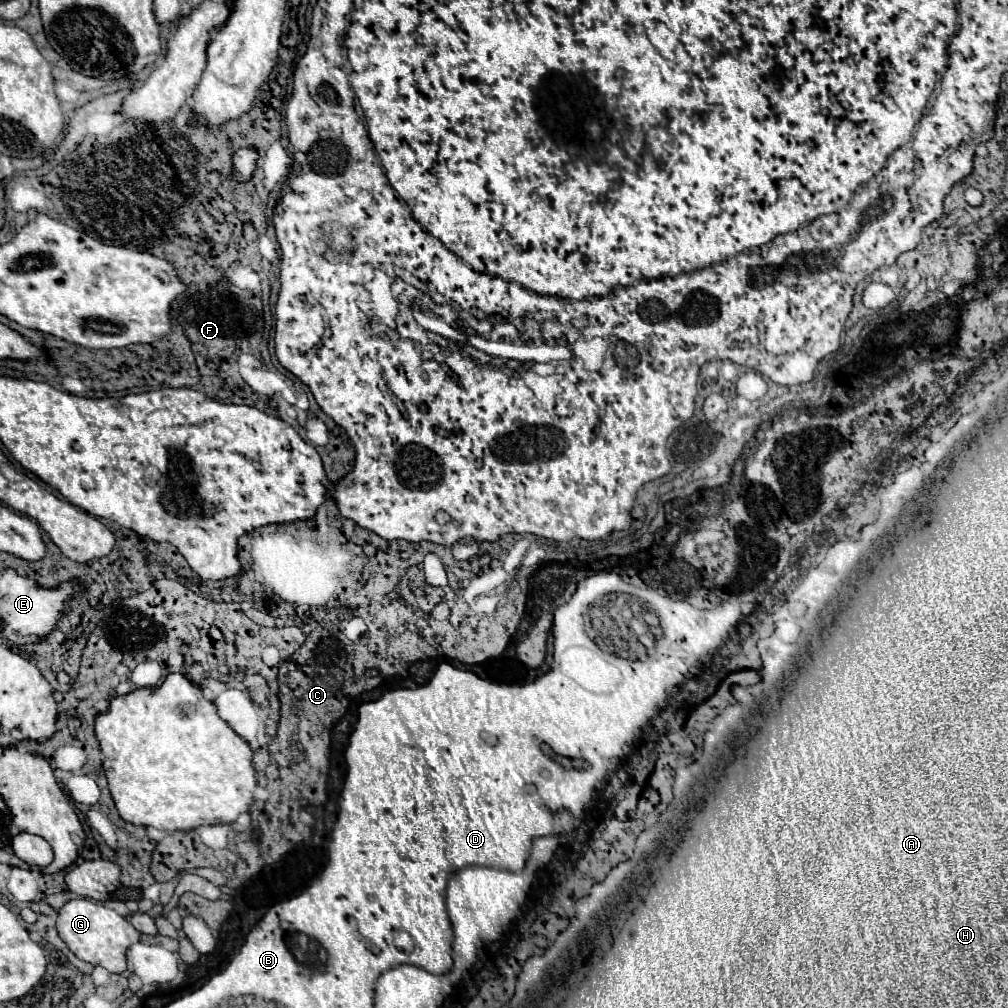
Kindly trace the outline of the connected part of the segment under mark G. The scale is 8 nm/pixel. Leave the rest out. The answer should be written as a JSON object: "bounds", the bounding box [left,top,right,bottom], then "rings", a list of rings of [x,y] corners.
{"bounds":[57,898,141,974],"rings":[[[75,898],[69,900],[61,910],[57,918],[57,932],[61,940],[67,944],[67,948],[83,962],[89,962],[93,966],[103,966],[113,974],[123,974],[127,970],[125,952],[131,944],[135,944],[141,934],[129,924],[127,918],[119,916],[115,910],[105,908],[99,902]]]}

